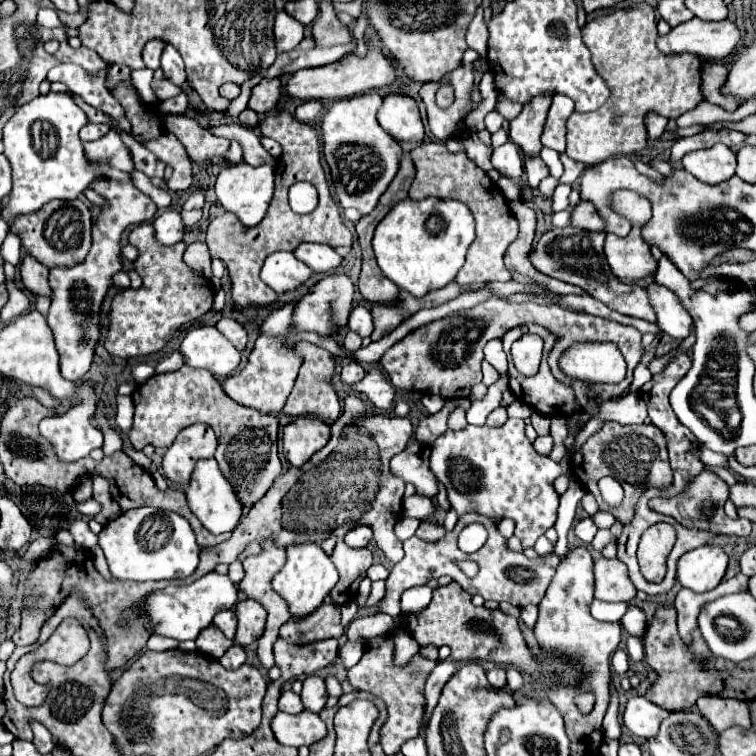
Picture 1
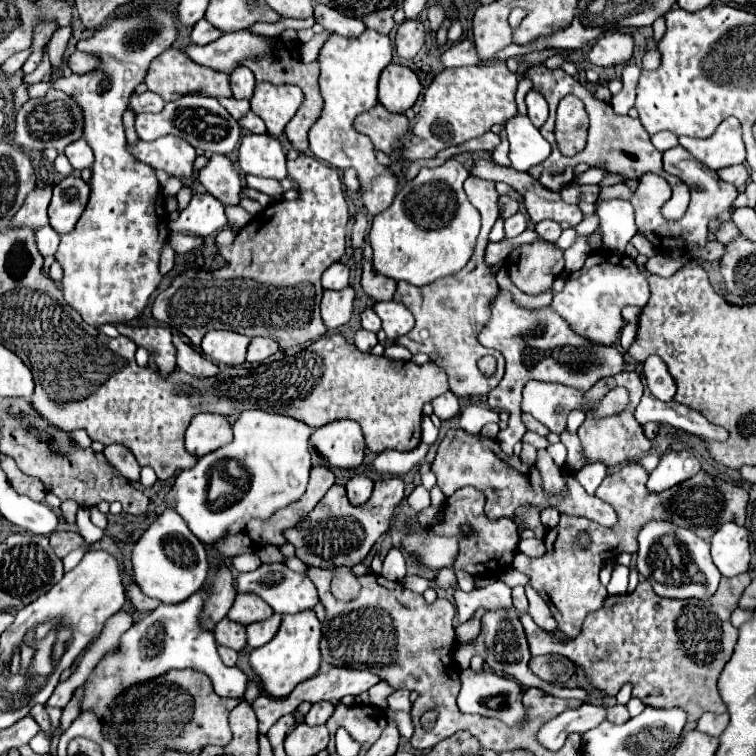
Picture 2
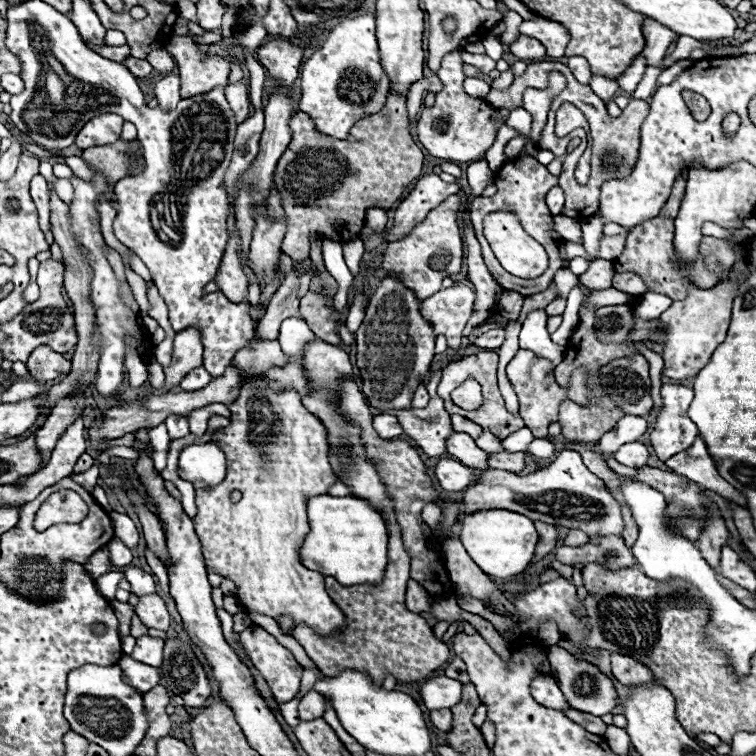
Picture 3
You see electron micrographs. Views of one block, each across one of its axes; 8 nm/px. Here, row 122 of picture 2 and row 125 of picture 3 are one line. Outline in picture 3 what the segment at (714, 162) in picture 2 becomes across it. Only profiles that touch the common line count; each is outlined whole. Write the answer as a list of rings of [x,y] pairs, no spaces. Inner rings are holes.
[[[730,112],[730,114],[724,116],[724,134],[728,134],[728,136],[736,134],[738,126],[740,126],[740,116],[738,116],[738,114]]]

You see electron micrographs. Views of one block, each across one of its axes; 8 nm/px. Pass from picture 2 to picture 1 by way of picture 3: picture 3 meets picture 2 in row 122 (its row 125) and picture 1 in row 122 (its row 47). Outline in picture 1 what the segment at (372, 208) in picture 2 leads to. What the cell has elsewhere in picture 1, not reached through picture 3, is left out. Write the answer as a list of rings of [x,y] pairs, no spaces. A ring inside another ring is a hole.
[[[364,94],[350,100],[334,102],[332,108],[320,118],[324,156],[336,184],[338,202],[342,208],[358,208],[362,216],[374,210],[378,198],[394,180],[400,158],[404,154],[396,140],[386,134],[376,120],[380,104],[382,98],[378,94]]]

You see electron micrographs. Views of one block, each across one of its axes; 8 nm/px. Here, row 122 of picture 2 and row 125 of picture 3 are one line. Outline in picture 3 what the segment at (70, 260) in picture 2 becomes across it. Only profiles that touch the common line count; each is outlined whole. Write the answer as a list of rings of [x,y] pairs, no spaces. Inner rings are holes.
[[[100,114],[84,124],[80,134],[76,136],[76,144],[80,148],[114,144],[116,140],[120,140],[122,124],[124,124],[124,118],[120,118],[118,114]]]

